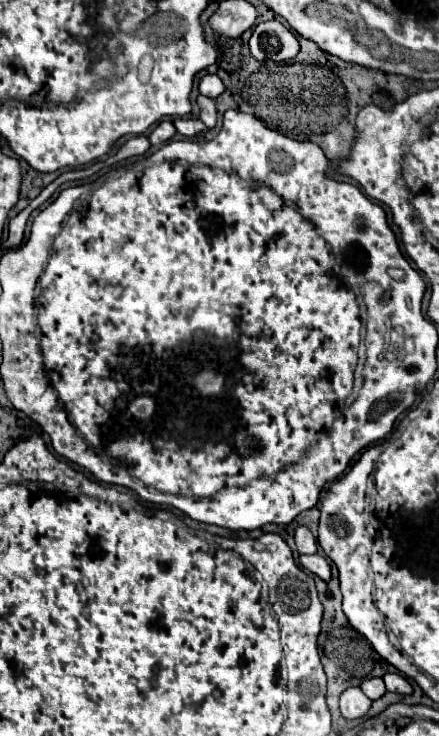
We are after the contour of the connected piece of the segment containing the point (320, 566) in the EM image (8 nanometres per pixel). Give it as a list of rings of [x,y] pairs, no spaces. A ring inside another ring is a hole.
[[[300,555],[300,563],[304,569],[308,569],[310,573],[318,575],[324,581],[330,581],[330,563],[326,557],[322,555]]]

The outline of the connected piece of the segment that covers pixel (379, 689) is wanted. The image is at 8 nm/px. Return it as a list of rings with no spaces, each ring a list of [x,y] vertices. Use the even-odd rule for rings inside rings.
[[[374,677],[374,679],[364,679],[364,683],[360,685],[360,689],[374,701],[374,699],[380,699],[384,693],[386,693],[386,685],[382,679]]]

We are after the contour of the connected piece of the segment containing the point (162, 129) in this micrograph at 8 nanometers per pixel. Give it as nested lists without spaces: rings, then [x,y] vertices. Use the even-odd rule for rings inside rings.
[[[162,121],[152,133],[150,133],[150,143],[152,145],[164,145],[166,141],[170,141],[176,135],[176,129],[172,125],[172,121]]]

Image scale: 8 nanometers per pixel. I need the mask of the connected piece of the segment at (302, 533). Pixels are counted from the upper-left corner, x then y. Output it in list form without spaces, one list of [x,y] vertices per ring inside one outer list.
[[[298,527],[294,533],[294,539],[296,539],[296,547],[300,553],[316,553],[318,545],[308,527]]]

